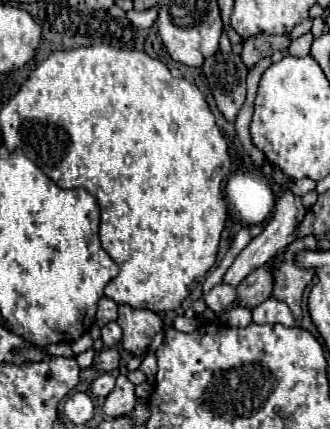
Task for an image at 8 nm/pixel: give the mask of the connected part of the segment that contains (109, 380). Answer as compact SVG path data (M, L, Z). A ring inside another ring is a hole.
M102 373L94 383L92 383L92 393L96 397L106 397L112 389L114 389L114 381L116 377L112 373Z

